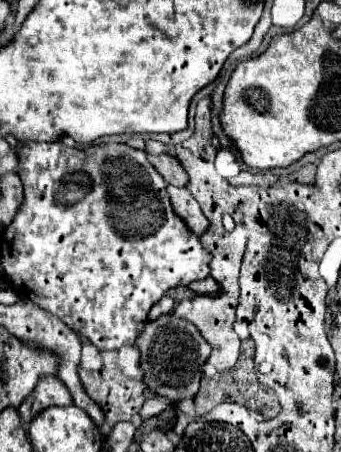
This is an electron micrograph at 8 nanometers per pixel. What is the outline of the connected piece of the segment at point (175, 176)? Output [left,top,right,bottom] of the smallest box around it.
[148,153,188,187]

